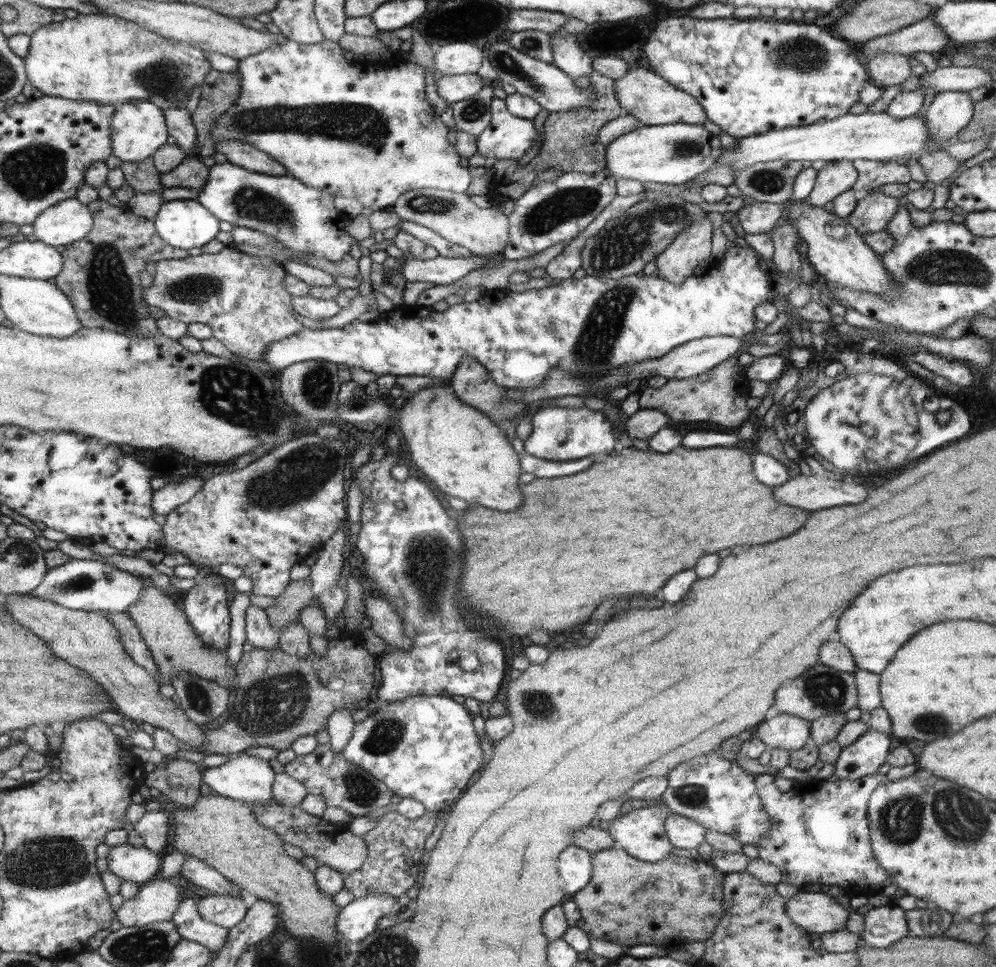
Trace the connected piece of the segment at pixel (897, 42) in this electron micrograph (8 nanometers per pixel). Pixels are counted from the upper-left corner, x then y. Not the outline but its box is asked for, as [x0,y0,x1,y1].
[858,16,949,62]

